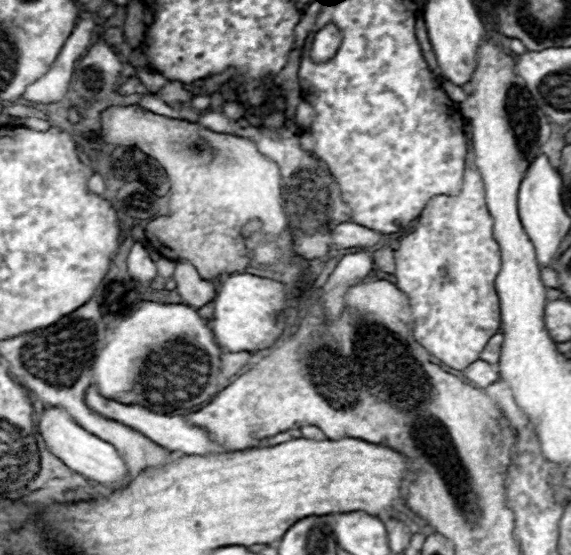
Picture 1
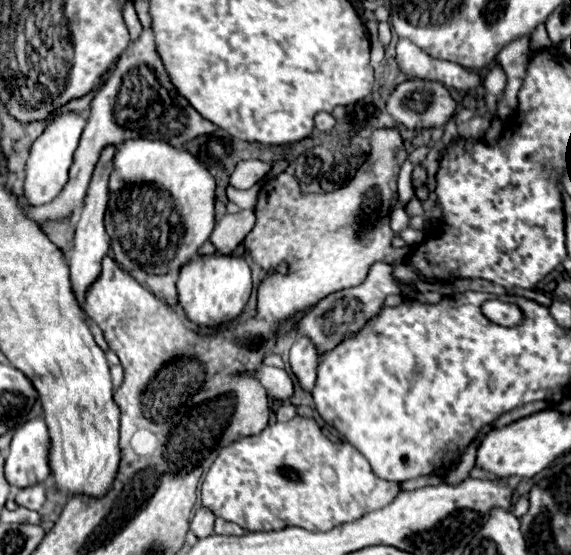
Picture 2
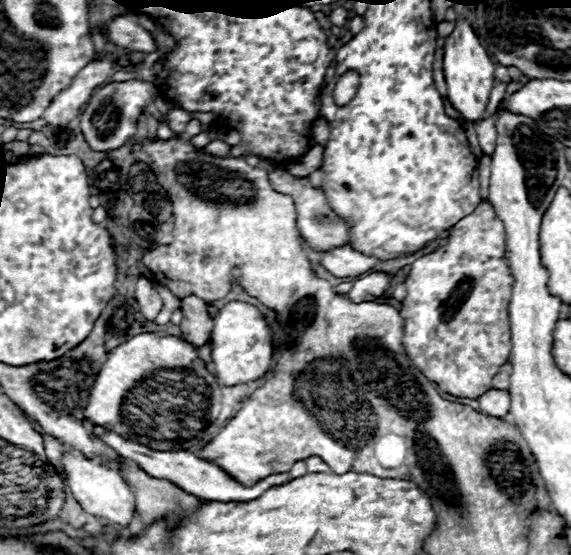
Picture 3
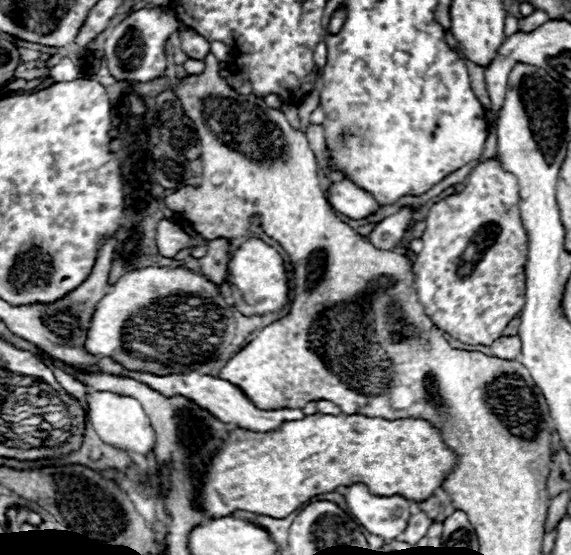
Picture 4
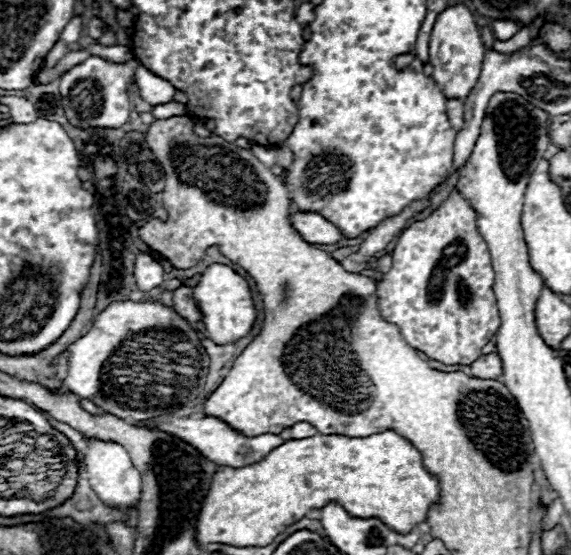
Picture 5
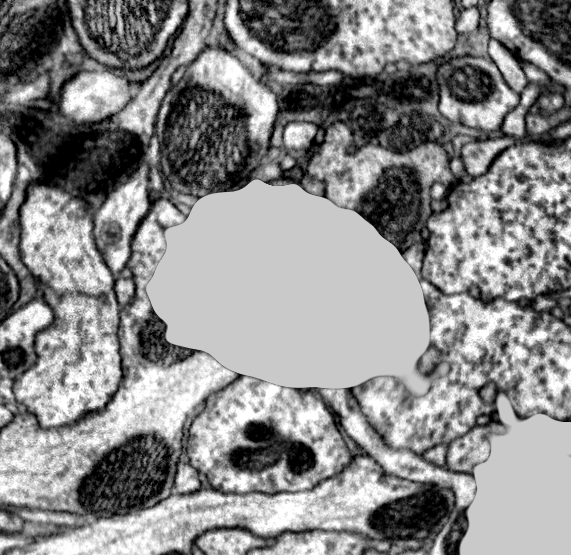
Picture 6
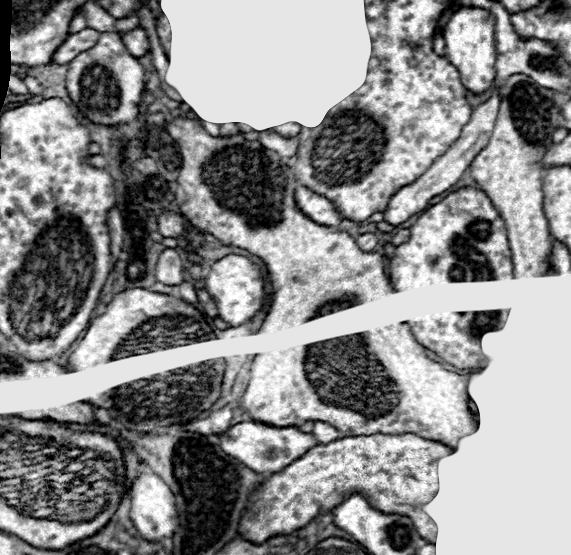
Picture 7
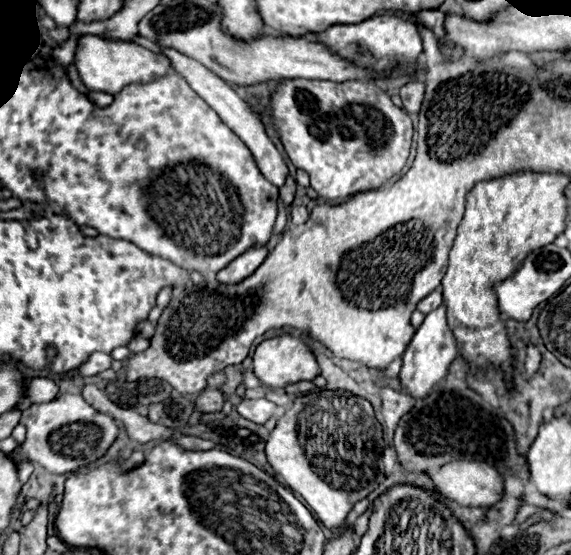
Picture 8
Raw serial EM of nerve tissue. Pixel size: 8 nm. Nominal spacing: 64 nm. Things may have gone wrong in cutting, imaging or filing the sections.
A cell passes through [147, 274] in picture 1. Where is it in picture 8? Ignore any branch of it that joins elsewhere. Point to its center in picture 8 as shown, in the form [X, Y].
[258, 411]

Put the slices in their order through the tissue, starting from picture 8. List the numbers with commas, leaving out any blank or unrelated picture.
8, 7, 6, 5, 4, 3, 2, 1

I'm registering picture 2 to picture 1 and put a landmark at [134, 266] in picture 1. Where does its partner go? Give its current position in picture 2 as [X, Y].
[248, 166]

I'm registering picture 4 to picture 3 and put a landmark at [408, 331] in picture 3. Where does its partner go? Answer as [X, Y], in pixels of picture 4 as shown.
[426, 285]

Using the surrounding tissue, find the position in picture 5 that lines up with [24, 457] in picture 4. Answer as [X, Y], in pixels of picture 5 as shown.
[8, 507]

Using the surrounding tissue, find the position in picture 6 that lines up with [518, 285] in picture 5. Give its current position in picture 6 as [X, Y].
[260, 517]

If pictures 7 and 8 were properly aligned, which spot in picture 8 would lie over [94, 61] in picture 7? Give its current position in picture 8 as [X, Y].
[43, 436]

